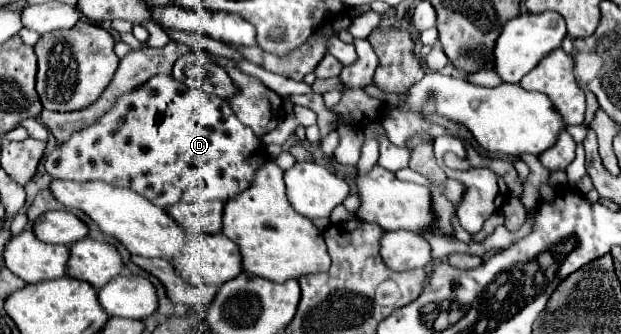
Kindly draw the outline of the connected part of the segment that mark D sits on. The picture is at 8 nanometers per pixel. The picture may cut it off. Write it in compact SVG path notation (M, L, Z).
M155 75L151 81L117 97L115 105L93 125L73 131L67 141L45 155L45 171L53 179L71 181L105 181L115 187L133 189L153 205L167 209L175 203L195 201L229 201L251 187L255 173L267 161L267 149L259 137L243 125L231 105L201 89L191 89L171 75Z

